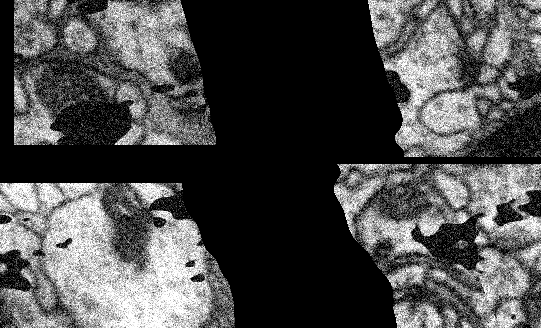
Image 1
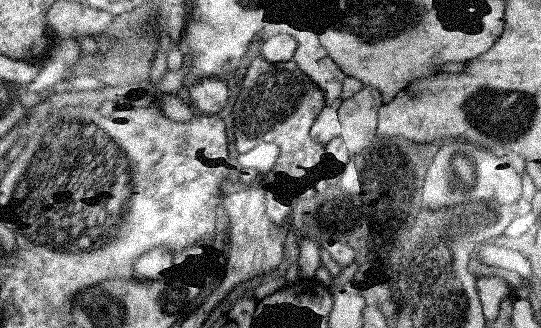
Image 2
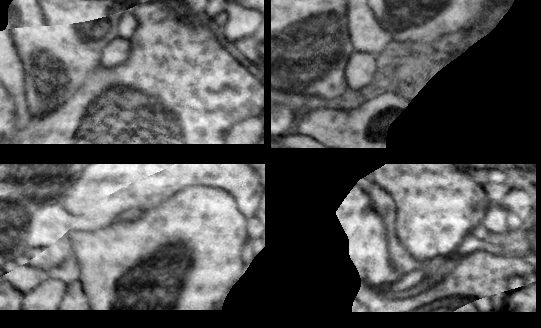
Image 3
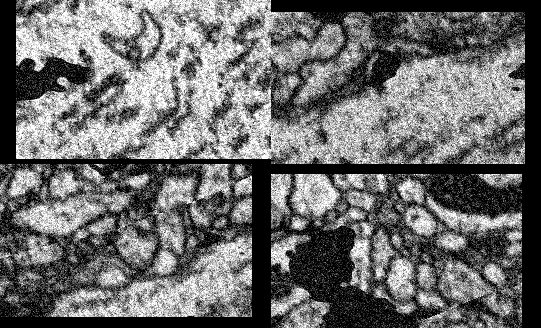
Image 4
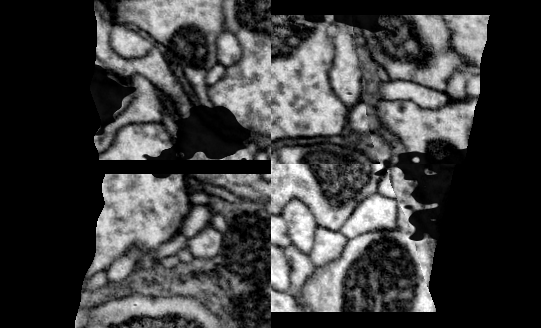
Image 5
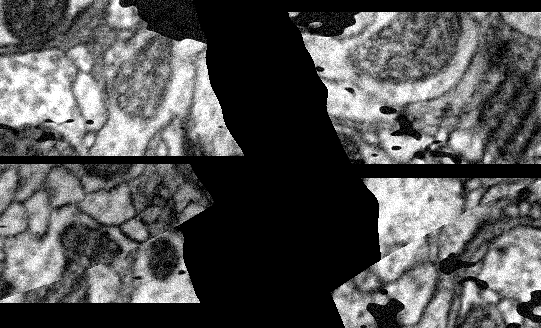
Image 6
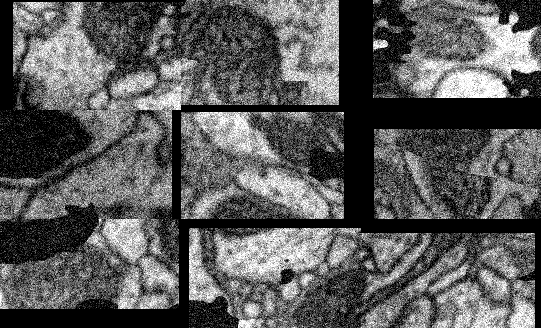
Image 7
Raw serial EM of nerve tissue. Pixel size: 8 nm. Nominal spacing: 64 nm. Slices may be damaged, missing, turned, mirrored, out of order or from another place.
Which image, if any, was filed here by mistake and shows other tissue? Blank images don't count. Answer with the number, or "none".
4

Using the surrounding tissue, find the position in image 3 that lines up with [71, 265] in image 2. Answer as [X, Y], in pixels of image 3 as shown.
[71, 116]

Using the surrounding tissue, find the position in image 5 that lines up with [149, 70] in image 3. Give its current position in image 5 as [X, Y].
[262, 53]

